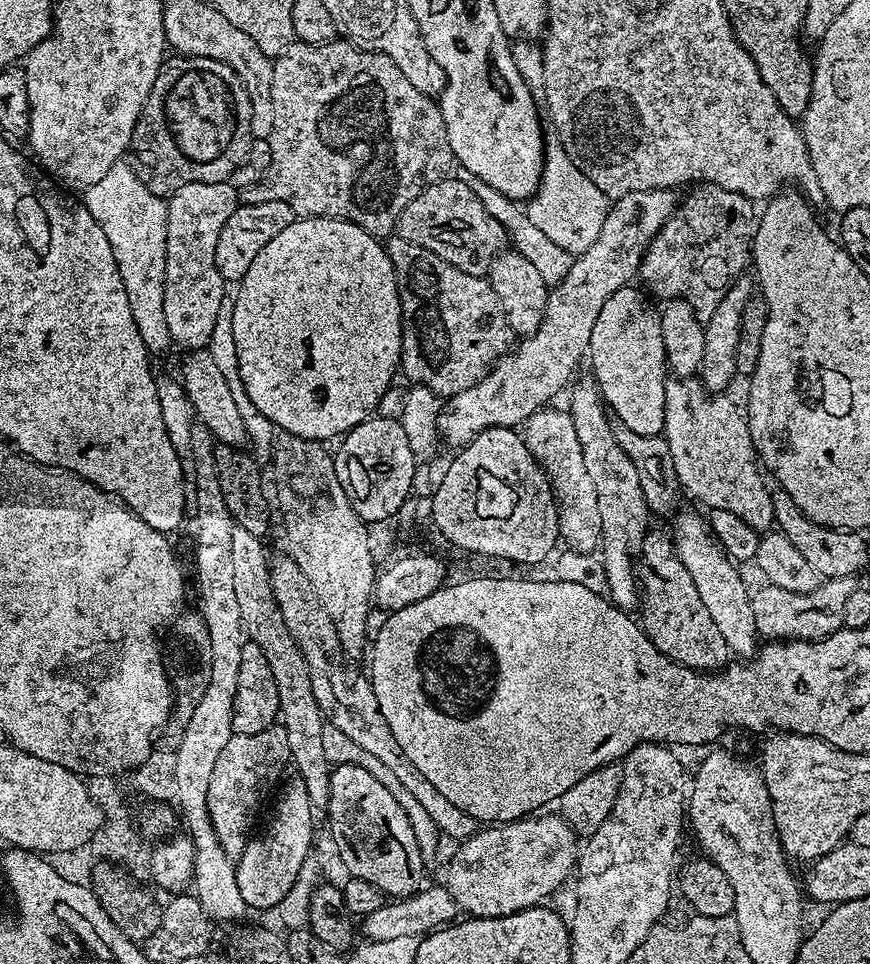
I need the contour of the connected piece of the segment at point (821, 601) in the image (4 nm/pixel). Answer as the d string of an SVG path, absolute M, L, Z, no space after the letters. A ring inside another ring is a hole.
M765 583L751 593L754 610L754 626L757 633L768 642L817 642L825 640L844 628L843 599L838 595L828 597L824 590L808 593L804 597L781 592L780 588ZM765 636L765 637L764 637Z

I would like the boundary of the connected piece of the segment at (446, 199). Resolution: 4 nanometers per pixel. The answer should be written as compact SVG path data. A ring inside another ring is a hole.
M445 178L424 188L396 219L396 232L406 242L430 250L442 262L450 262L450 266L471 276L484 276L492 261L506 248L504 228L486 214L482 202L458 178Z

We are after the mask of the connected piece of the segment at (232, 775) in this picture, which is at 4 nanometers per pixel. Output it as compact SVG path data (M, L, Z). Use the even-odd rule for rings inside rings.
M273 726L258 734L234 734L230 742L226 742L222 754L218 754L218 762L214 762L214 771L210 774L210 794L206 794L206 802L214 834L228 856L239 858L248 845L254 832L252 827L256 824L256 815L264 799L273 795L272 787L281 783L280 775L284 767L289 767L291 758L290 742L286 742L283 726Z

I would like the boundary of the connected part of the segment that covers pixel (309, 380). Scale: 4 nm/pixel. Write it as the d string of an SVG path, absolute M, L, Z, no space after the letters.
M306 216L297 218L290 226L286 226L286 230L282 230L282 234L277 234L275 238L270 238L270 242L266 242L266 246L262 246L262 250L258 250L258 258L254 258L254 262L250 262L250 270L246 270L246 274L238 282L240 288L234 295L232 300L232 329L234 330L234 350L238 352L238 370L242 386L246 388L246 394L250 398L250 402L254 402L254 406L258 408L269 422L273 424L281 433L289 436L297 436L302 440L314 440L317 442L335 441L337 438L343 437L351 428L357 428L363 424L365 420L373 415L372 412L380 404L380 399L388 392L388 387L392 384L392 375L397 375L400 366L400 351L402 350L402 316L400 315L400 288L396 285L396 275L394 274L394 266L388 257L388 249L377 237L372 236L366 230L362 230L356 224L350 223L348 220L335 220L329 216Z

